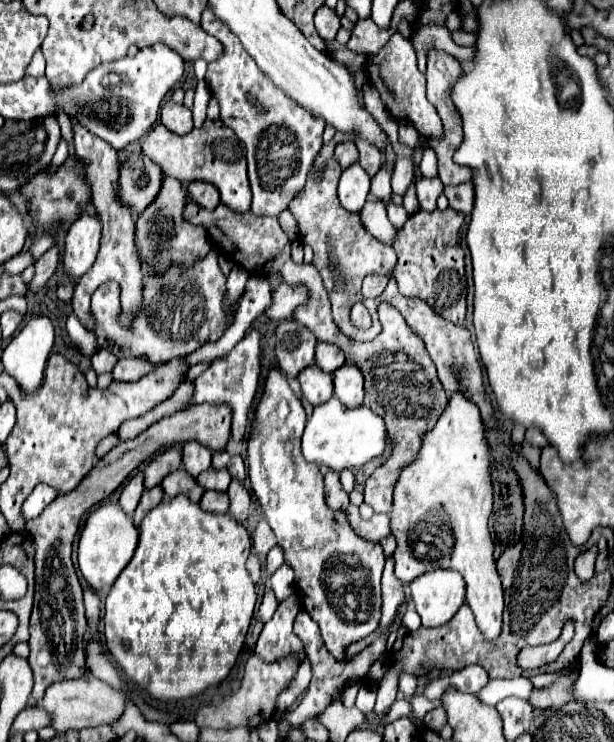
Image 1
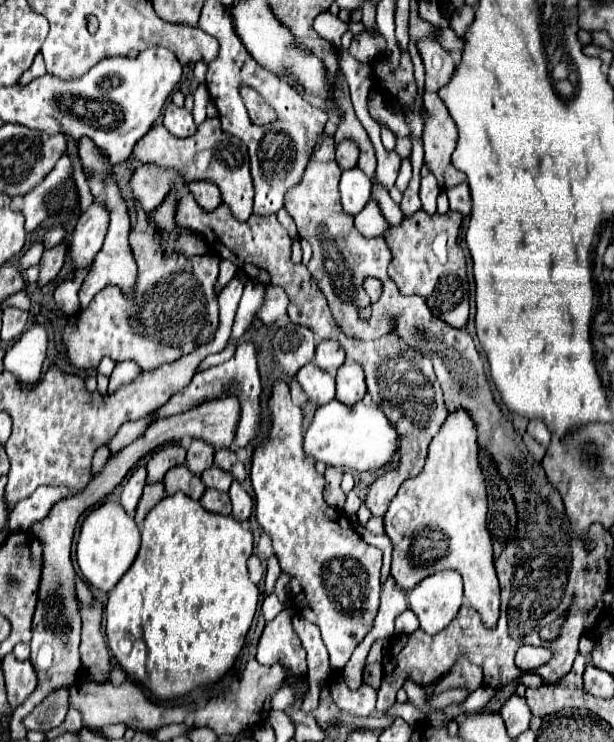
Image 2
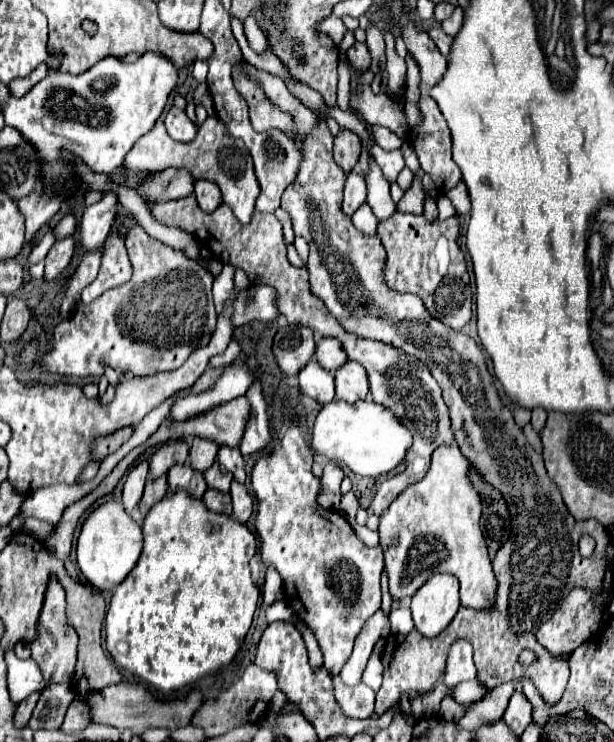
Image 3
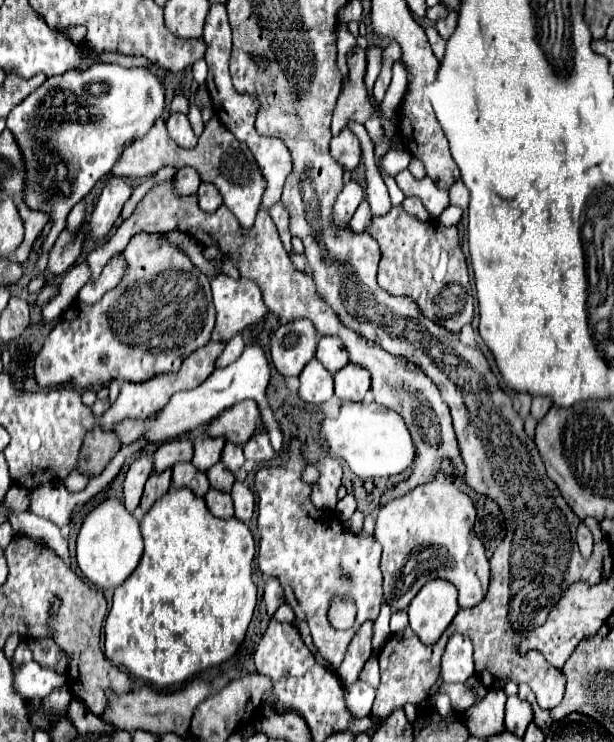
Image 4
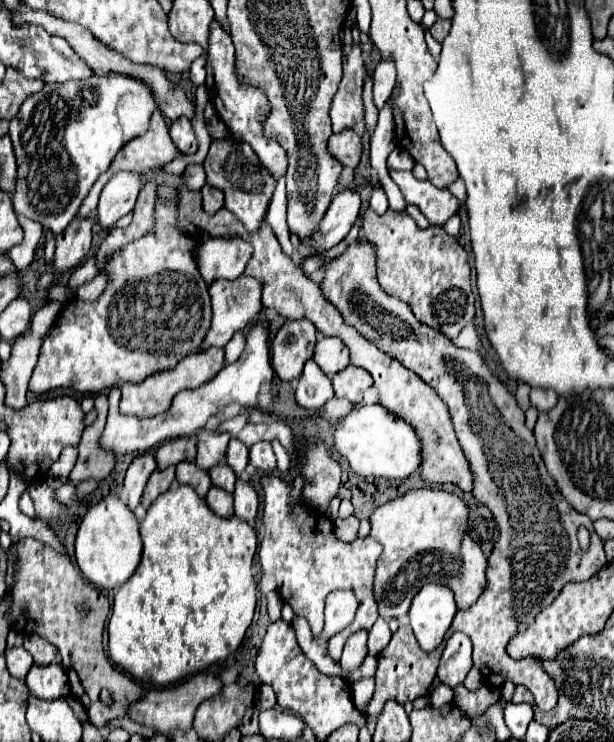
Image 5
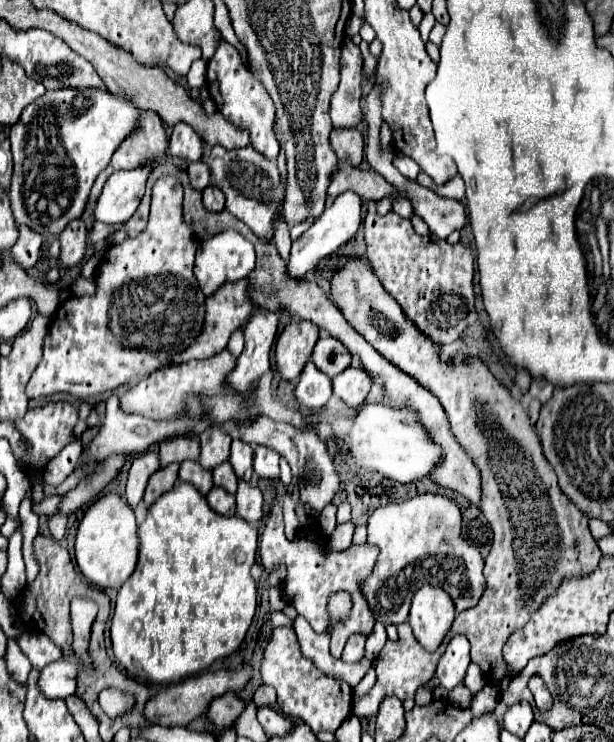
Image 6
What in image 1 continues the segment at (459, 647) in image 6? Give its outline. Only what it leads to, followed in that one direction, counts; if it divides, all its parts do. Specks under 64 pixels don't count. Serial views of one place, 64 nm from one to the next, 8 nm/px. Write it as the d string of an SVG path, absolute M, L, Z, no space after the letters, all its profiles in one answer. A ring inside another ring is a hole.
M466 666L464 670L450 674L448 680L450 680L450 686L454 686L460 692L478 694L488 682L488 672L482 666Z

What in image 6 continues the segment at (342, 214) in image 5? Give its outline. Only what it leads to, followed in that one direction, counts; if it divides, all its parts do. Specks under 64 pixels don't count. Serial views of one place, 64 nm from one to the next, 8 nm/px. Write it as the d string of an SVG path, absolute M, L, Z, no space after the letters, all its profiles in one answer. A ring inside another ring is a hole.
M354 192L338 194L338 198L326 206L322 216L292 244L292 254L286 264L288 274L292 278L304 278L306 272L314 270L314 266L320 258L332 254L336 248L340 248L344 242L348 242L356 234L356 230L362 222L360 212L362 212L362 198L358 194L354 194Z

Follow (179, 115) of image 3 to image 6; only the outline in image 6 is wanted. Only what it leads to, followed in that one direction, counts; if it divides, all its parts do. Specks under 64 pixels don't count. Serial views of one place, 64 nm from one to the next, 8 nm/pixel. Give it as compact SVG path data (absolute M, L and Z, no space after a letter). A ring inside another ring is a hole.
M178 122L174 126L172 136L170 136L170 154L178 156L178 158L186 158L190 162L200 160L200 156L202 156L200 136L186 122Z

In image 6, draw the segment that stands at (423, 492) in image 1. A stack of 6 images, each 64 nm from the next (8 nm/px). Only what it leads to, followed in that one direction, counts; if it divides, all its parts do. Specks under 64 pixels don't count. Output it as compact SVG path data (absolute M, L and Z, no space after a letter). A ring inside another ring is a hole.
M426 492L426 494L416 494L404 502L392 502L376 508L368 518L368 542L380 548L380 556L372 576L368 578L368 582L364 582L364 596L368 598L368 604L372 606L376 620L384 624L400 624L408 618L410 600L422 584L444 588L452 596L456 612L476 606L480 594L484 592L486 586L482 574L484 558L478 548L466 544L466 540L462 538L462 508L448 496Z

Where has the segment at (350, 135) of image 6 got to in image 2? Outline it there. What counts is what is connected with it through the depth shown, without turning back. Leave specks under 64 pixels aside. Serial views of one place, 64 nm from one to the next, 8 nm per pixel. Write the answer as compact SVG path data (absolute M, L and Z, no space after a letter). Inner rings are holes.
M342 140L336 146L336 162L340 164L342 170L348 170L352 166L356 166L358 162L358 146L352 140Z

